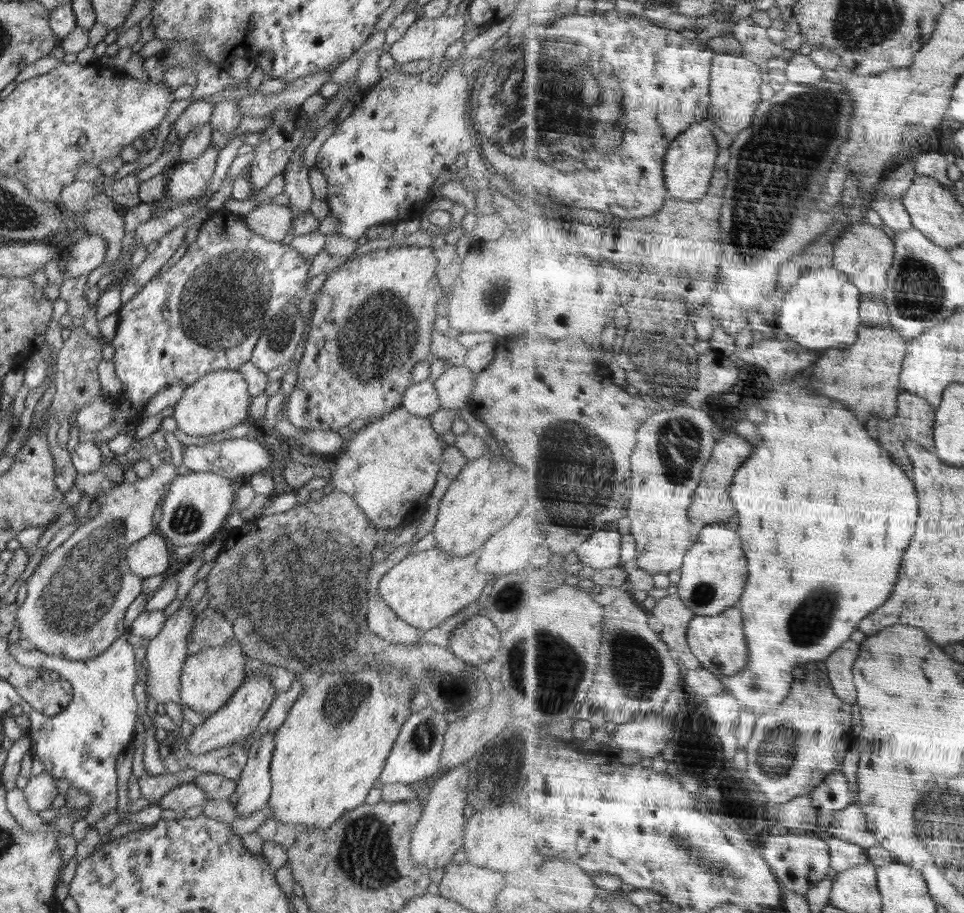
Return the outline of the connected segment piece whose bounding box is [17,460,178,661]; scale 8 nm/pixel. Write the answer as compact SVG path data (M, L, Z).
M164 461L149 476L122 482L116 488L96 496L95 501L100 505L98 516L81 525L66 542L44 557L27 578L27 595L17 609L17 626L20 628L21 639L32 642L36 649L46 654L85 661L100 655L125 634L125 612L141 593L143 583L142 579L130 572L126 552L131 544L156 531L152 524L155 507L162 503L162 497L167 494L169 484L176 475L178 471L171 461Z

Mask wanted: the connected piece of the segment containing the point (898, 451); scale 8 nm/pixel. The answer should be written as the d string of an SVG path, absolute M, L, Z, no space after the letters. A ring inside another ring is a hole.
M908 391L904 392L900 395L899 414L892 420L872 418L870 424L868 424L868 428L870 428L872 436L876 436L876 438L892 452L894 460L896 460L900 466L908 468L908 472L910 472L910 470L914 470L914 462L912 462L910 453L907 451L907 441L917 440L926 446L926 448L936 448L935 424L938 410L924 397L910 394ZM904 392L906 392L906 394L904 394ZM884 428L886 428L886 430L884 430Z

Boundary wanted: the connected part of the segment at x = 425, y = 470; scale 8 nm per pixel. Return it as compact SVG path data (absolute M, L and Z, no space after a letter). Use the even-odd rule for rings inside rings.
M404 407L395 408L361 429L354 429L345 451L337 458L330 483L360 508L376 529L407 527L420 520L440 470L442 450L448 445L432 428L429 417L414 416Z

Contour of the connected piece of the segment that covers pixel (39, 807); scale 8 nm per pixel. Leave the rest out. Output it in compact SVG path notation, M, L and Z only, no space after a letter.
M42 773L38 776L30 776L23 793L30 810L35 813L42 812L50 807L58 795L56 790L57 778L50 774Z

